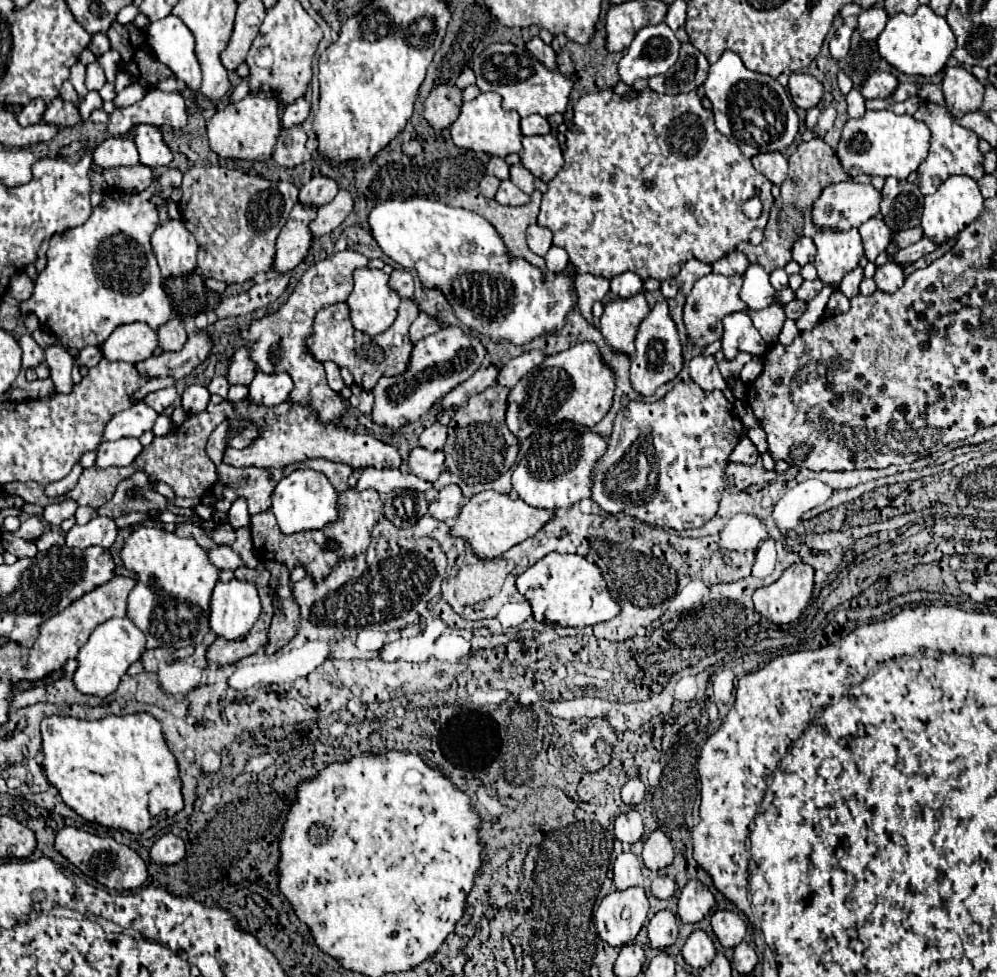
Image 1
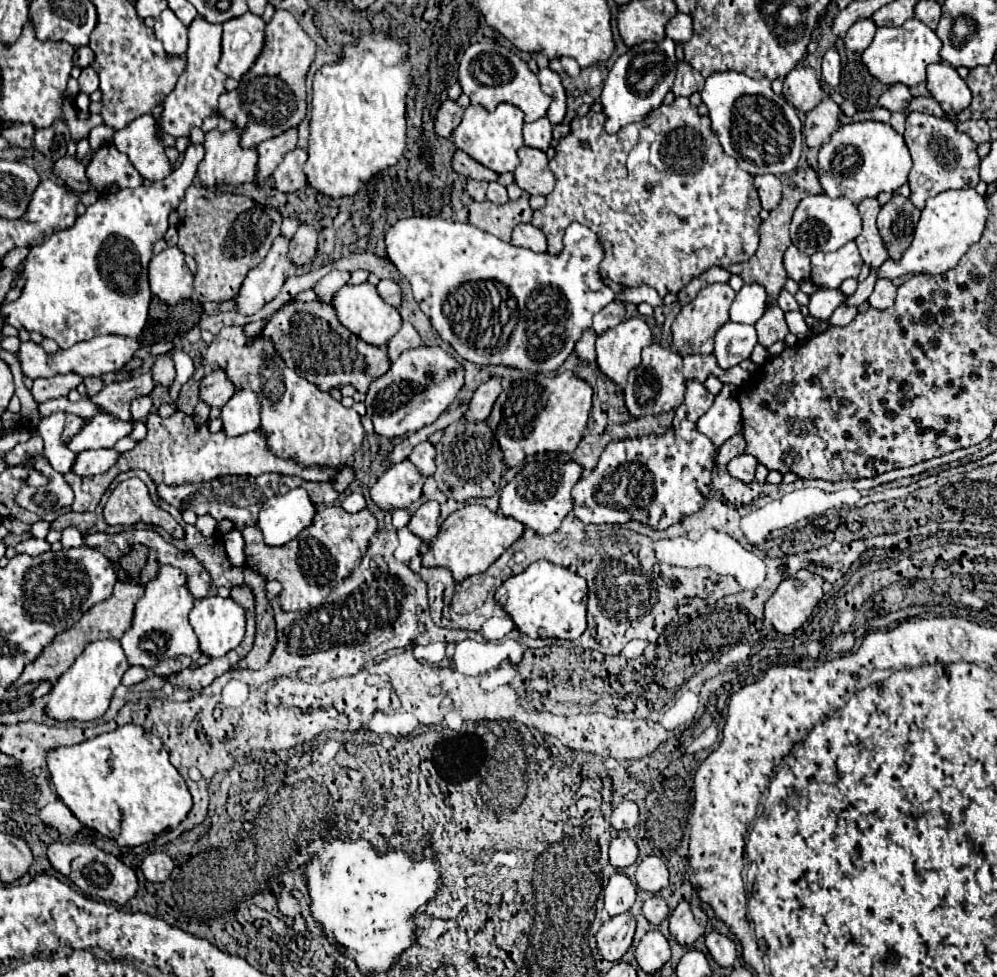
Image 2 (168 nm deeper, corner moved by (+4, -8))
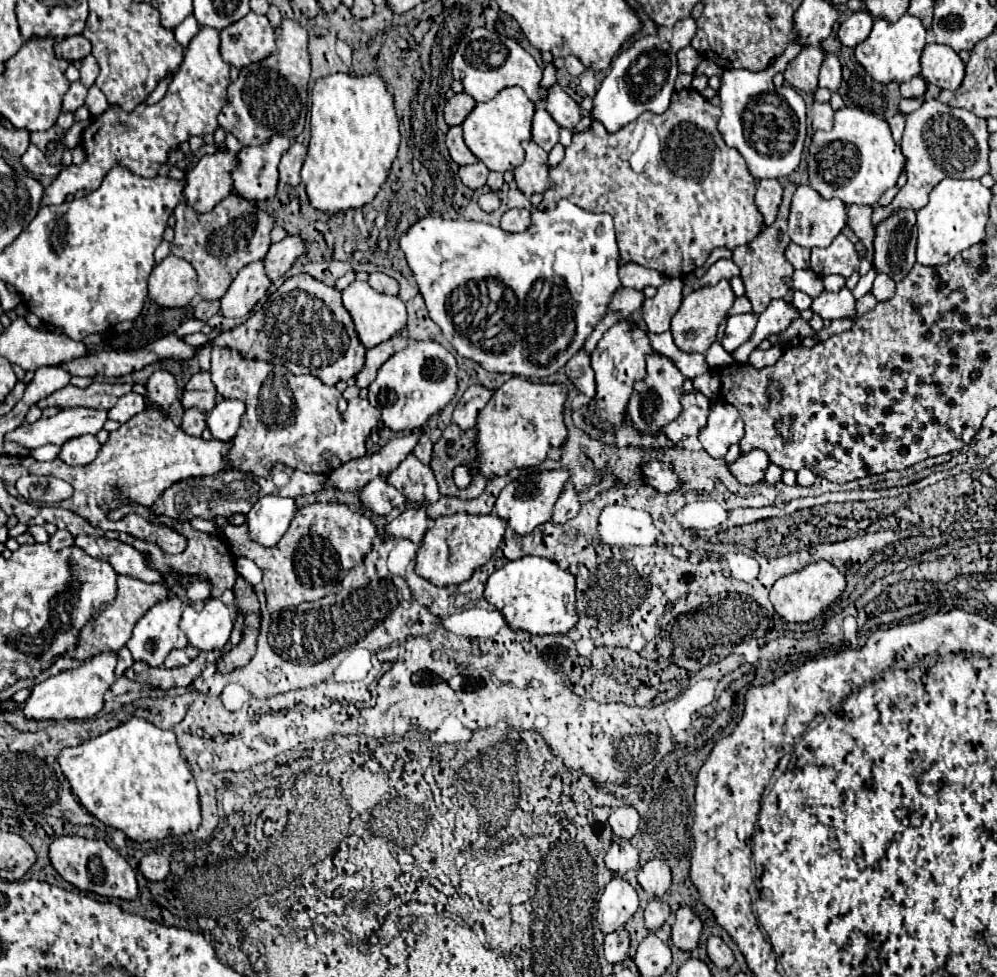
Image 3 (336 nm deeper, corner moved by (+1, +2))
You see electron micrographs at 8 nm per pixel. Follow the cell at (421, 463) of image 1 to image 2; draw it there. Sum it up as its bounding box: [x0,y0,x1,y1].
[370,459,424,511]

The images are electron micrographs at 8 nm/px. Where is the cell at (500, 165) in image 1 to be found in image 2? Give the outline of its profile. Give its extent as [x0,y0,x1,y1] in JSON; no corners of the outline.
[452,149,498,181]

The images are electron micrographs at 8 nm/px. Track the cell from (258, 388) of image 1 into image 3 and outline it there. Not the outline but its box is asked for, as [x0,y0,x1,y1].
[207,399,245,441]

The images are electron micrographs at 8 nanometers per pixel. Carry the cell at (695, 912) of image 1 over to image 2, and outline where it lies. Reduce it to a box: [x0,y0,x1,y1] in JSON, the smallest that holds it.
[670,901,708,947]

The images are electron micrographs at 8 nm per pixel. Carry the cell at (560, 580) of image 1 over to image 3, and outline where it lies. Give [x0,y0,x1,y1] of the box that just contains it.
[485,557,579,635]

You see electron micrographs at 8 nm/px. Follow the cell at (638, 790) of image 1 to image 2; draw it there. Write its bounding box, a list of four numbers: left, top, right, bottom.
[610,801,638,831]

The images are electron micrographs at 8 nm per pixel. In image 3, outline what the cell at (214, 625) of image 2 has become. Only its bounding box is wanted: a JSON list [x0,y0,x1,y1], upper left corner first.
[181,597,233,651]

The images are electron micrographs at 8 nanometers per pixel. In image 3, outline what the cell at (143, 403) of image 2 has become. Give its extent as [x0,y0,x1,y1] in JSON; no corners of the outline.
[109,393,145,421]

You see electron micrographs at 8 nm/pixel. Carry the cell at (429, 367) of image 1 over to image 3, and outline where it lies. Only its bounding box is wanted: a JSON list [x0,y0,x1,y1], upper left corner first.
[369,341,457,431]

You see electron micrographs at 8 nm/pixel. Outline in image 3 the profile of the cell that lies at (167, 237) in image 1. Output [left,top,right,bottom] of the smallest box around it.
[149,255,197,307]

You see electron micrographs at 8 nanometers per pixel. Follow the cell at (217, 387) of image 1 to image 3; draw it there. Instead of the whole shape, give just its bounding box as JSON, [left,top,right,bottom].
[181,407,205,437]

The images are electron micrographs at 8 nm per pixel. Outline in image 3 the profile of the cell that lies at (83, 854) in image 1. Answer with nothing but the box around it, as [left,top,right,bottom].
[49,837,137,899]

